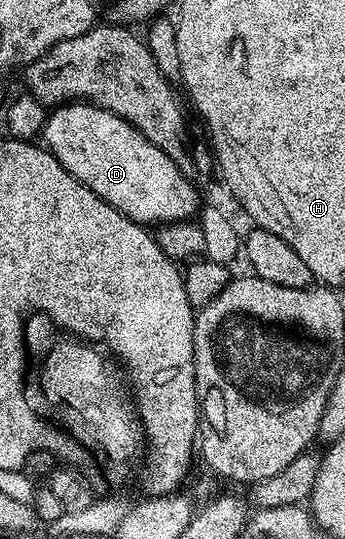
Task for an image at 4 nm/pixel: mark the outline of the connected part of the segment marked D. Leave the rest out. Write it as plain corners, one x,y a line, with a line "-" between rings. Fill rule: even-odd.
66,103
56,106
45,118
44,137
49,152
69,174
95,191
99,199
115,207
115,211
138,221
140,225
156,227
172,221
188,221
196,218
202,208
203,201
197,198
198,186
189,181
179,167
175,167
169,156
159,151
159,147
155,147
155,143
147,140
131,123
111,111
100,109
98,105

